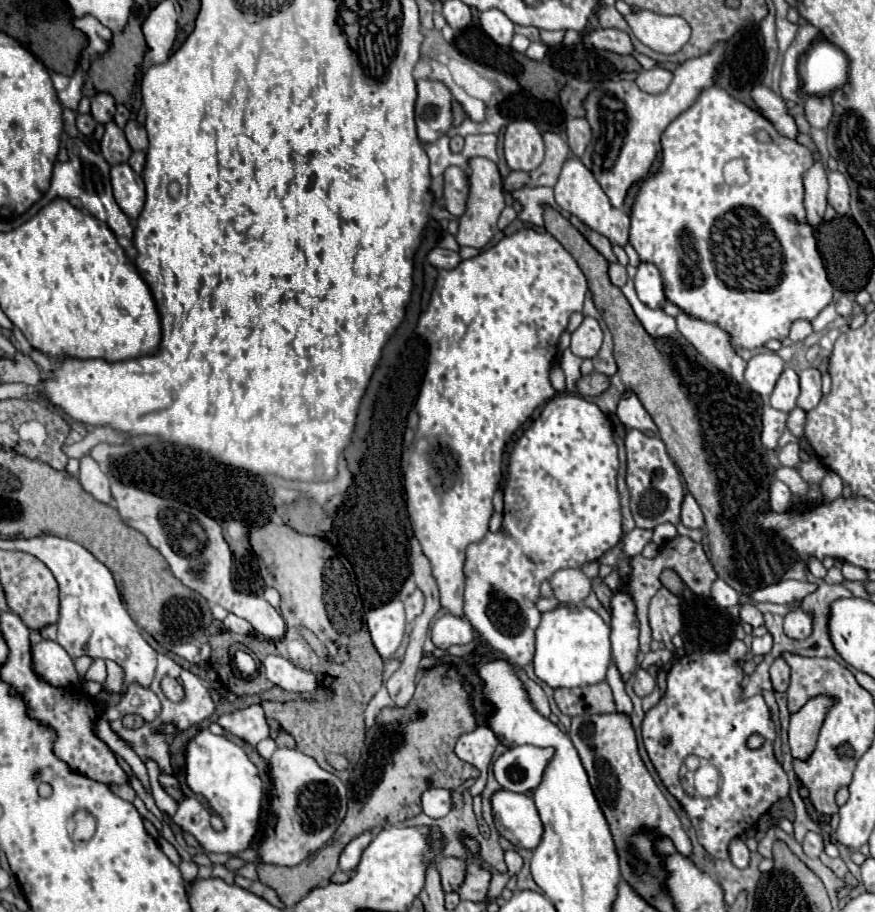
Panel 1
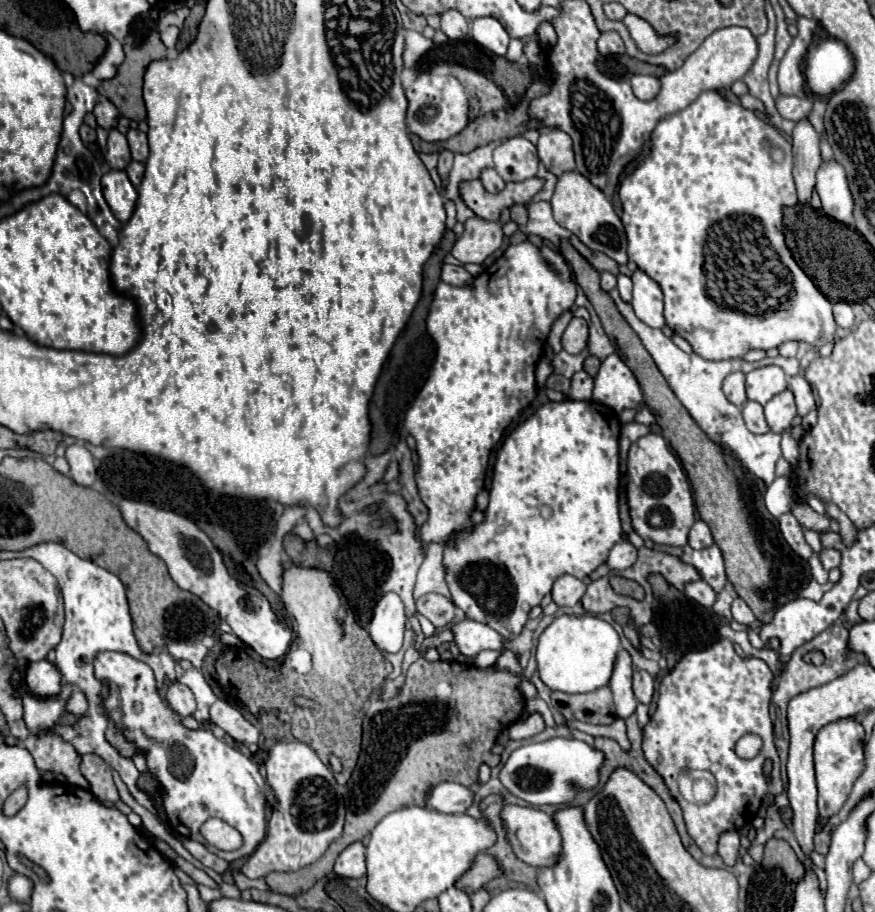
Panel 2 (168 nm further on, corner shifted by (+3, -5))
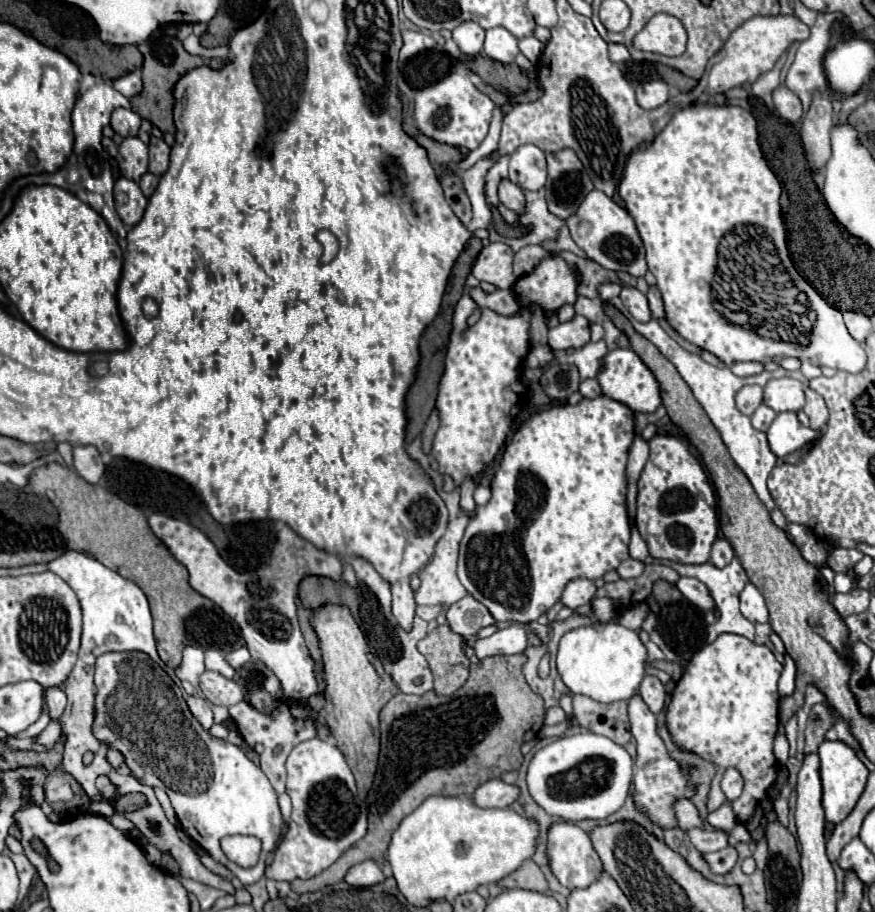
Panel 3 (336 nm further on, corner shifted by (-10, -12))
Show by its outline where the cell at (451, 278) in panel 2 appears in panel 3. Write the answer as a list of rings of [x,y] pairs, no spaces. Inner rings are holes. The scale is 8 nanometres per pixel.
[[[477,287],[477,289],[471,289],[469,295],[479,307],[487,307],[487,309],[499,313],[499,315],[505,315],[505,317],[517,315],[521,311],[521,305],[519,305],[517,297],[513,295],[513,291],[497,289],[495,293],[487,295],[487,293],[481,291],[481,287]]]

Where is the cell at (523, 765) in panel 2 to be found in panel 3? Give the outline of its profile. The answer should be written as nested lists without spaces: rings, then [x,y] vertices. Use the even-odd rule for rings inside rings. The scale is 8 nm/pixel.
[[[583,731],[555,739],[529,763],[527,785],[537,805],[565,821],[607,819],[623,807],[633,781],[631,755],[609,737]]]

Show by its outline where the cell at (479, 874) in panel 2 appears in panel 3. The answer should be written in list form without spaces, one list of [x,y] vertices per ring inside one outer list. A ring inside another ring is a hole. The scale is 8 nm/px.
[[[525,861],[515,873],[507,875],[503,881],[499,881],[501,887],[505,889],[531,889],[531,891],[539,891],[539,893],[547,893],[549,887],[547,887],[547,879],[545,875],[541,873],[541,869],[537,867],[535,861]]]

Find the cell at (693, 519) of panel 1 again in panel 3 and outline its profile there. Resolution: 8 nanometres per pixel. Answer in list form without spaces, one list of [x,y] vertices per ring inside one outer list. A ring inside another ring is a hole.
[[[717,539],[715,543],[713,543],[713,549],[711,549],[711,563],[715,565],[715,567],[725,567],[725,565],[729,565],[731,563],[731,559],[735,557],[735,553],[733,553],[733,547],[729,545],[729,541],[727,539]]]

